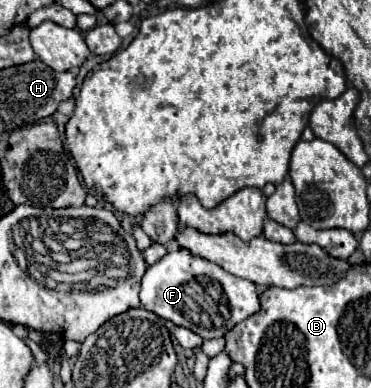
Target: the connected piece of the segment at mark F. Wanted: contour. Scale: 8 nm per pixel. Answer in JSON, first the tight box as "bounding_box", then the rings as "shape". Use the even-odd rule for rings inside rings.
{"bounding_box":[140,247,260,339],"shape":[[[184,247],[168,251],[146,269],[142,277],[140,303],[158,317],[198,333],[202,339],[224,337],[236,323],[260,309],[256,285],[252,281],[224,271],[220,265],[204,257],[196,257]]]}

